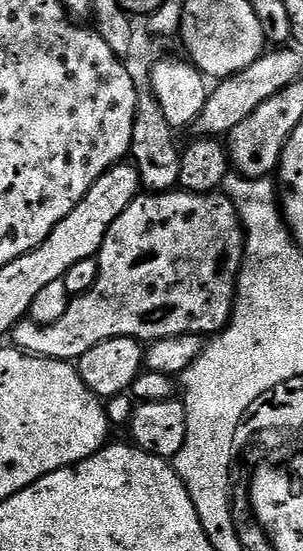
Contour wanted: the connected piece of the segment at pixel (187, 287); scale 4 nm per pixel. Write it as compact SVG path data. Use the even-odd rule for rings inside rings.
M170 190L144 198L141 208L130 206L123 210L105 234L96 257L97 283L89 291L72 297L63 318L52 325L49 359L76 361L91 346L116 336L152 342L168 336L216 334L228 324L245 248L245 232L235 206L217 190Z

